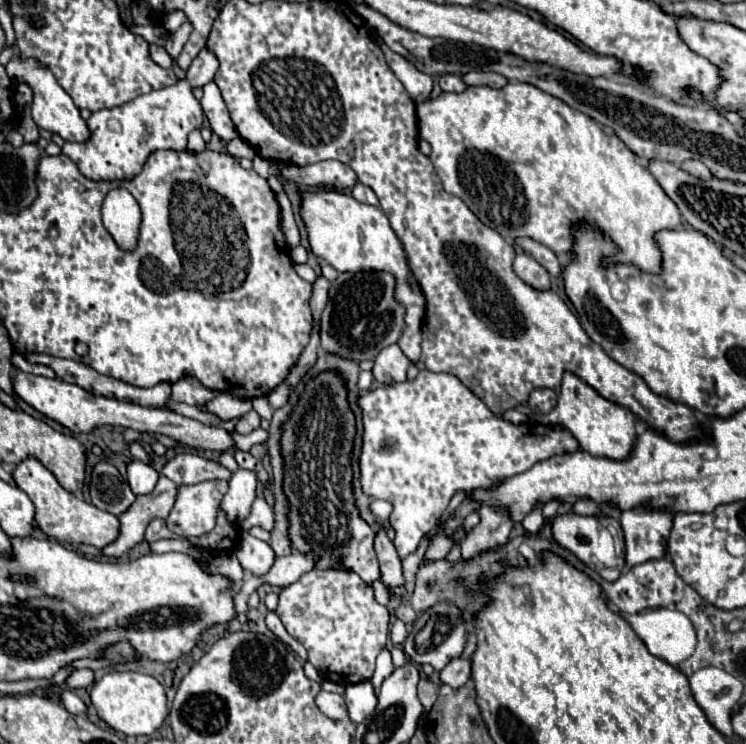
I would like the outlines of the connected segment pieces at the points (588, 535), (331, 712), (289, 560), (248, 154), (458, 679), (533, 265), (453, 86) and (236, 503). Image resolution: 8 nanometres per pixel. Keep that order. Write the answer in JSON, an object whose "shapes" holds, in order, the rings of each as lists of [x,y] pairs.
{"shapes":[[[[566,512],[566,514],[560,514],[552,520],[552,536],[562,548],[570,550],[588,568],[596,570],[608,582],[614,582],[620,578],[620,574],[626,566],[626,548],[624,548],[624,532],[622,532],[622,526],[618,520],[590,518],[590,516]]],[[[320,690],[320,694],[316,696],[316,706],[330,718],[334,720],[344,720],[346,712],[344,712],[344,698],[340,694],[332,694],[326,690]]],[[[290,554],[284,558],[276,558],[270,572],[264,578],[256,578],[256,584],[268,582],[268,584],[276,584],[276,586],[288,586],[310,570],[312,570],[312,556]]],[[[239,136],[238,138],[228,142],[226,146],[229,154],[235,158],[248,158],[249,160],[252,160],[256,156],[254,148]]],[[[456,658],[452,660],[442,672],[440,672],[440,682],[448,684],[452,688],[460,688],[470,680],[470,660]]],[[[518,252],[514,258],[514,272],[526,282],[532,284],[534,288],[550,288],[550,274],[546,272],[544,266],[540,266],[530,254]]],[[[444,74],[442,78],[440,78],[440,86],[442,86],[442,90],[444,92],[464,92],[466,90],[466,84],[464,84],[464,80],[460,78],[460,76],[454,76],[454,74]]],[[[240,468],[230,478],[230,488],[220,504],[220,508],[228,512],[228,520],[236,520],[236,524],[240,524],[248,516],[250,506],[256,498],[256,486],[258,486],[258,478],[250,470]]]]}

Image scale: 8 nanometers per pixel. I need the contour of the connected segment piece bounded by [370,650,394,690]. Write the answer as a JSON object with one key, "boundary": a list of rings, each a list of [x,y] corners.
{"boundary":[[[384,650],[384,652],[380,652],[380,656],[378,656],[374,676],[370,678],[370,684],[374,686],[374,690],[378,690],[380,684],[384,682],[384,678],[388,678],[392,672],[394,672],[394,664],[392,664],[392,660],[390,660],[390,652]]]}

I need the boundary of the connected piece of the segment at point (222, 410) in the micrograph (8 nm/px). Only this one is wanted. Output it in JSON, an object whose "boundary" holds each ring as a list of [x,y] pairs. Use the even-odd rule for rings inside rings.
{"boundary":[[[216,394],[212,400],[208,400],[206,404],[200,404],[198,408],[214,414],[216,418],[226,422],[226,420],[234,420],[234,418],[240,418],[246,412],[250,412],[252,402],[250,400],[236,400],[234,396],[228,396],[228,394]]]}

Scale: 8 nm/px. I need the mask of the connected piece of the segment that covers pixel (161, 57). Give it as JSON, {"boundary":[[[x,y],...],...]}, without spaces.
{"boundary":[[[152,44],[152,46],[150,46],[150,58],[152,58],[158,66],[162,66],[162,68],[170,68],[170,66],[172,66],[172,58],[170,58],[168,52],[164,50],[164,46]]]}

